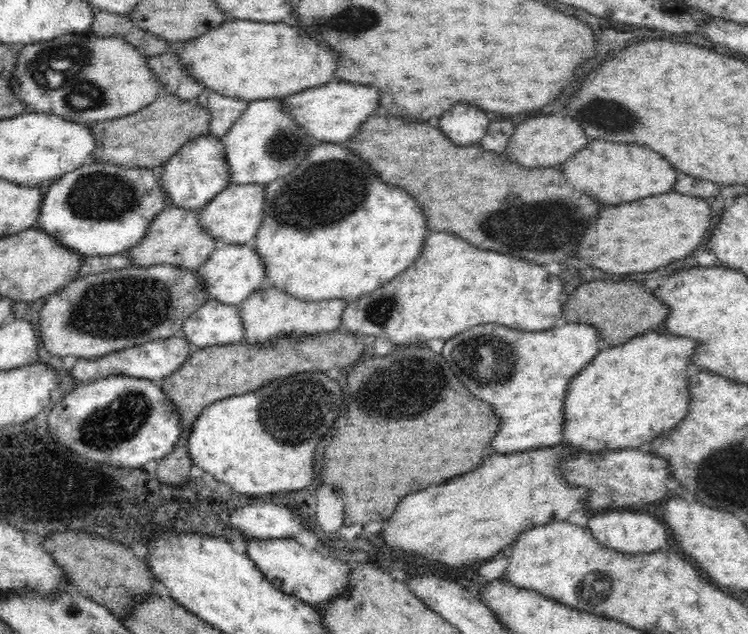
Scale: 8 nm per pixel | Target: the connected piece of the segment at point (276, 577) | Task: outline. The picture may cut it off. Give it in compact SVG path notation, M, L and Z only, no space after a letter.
M245 536L245 555L253 562L254 567L262 572L272 587L284 595L291 595L300 601L316 608L326 604L332 596L344 592L348 586L348 566L346 561L338 560L320 550L306 550L296 539L265 539Z

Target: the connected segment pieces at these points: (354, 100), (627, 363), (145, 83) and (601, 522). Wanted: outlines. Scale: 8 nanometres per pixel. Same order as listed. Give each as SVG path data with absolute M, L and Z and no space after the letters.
M338 80L304 90L282 101L282 105L291 112L296 122L304 126L304 130L317 142L324 143L346 143L346 140L354 138L368 122L366 118L374 116L380 110L380 104L380 90L376 90L376 86L360 86Z
M648 332L632 342L602 350L566 392L563 444L600 452L638 449L682 422L690 408L689 376L695 369L696 339Z
M91 30L66 33L47 41L28 43L19 47L11 86L20 100L28 103L29 113L52 113L79 123L106 121L136 114L157 100L163 84L152 71L142 51L120 35L96 35Z
M630 510L604 511L600 514L588 514L587 527L592 531L596 540L612 550L638 554L638 552L652 552L662 548L668 542L668 532L656 516L630 512Z

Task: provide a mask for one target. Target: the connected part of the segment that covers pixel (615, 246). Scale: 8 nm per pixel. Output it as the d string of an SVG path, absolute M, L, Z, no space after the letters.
M679 192L624 202L602 212L602 218L588 230L578 252L580 258L592 260L596 268L606 272L650 272L660 266L668 266L672 260L678 262L690 256L702 244L710 218L712 206L705 198Z

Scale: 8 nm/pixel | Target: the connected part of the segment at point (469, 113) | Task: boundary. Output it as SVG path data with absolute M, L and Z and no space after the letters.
M466 104L452 106L452 110L440 118L440 128L456 144L472 144L476 140L482 140L488 124L490 120L480 108Z

